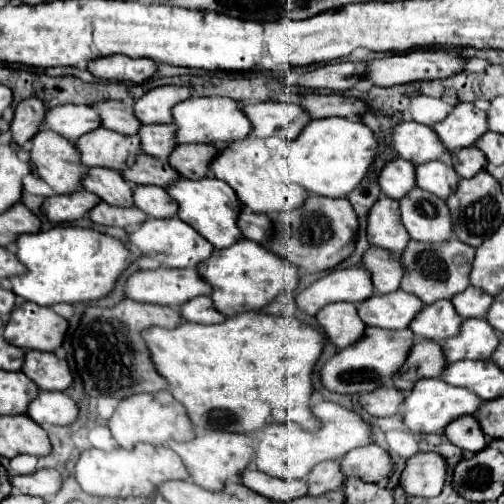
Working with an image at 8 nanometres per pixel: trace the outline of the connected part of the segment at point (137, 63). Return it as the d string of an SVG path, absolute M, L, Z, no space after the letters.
M110 55L98 61L92 61L88 71L106 81L142 83L158 71L158 63L152 59L130 59L122 55Z

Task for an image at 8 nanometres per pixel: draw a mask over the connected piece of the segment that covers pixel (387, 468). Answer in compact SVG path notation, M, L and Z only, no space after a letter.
M374 443L352 449L344 457L340 457L338 463L346 477L358 477L368 483L380 483L394 471L392 457Z

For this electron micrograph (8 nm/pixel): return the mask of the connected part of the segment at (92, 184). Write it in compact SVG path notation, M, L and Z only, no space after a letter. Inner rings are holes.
M94 167L86 171L86 177L82 179L82 189L98 195L102 201L110 205L130 207L132 205L132 193L134 185L122 179L122 175L114 169L106 167Z

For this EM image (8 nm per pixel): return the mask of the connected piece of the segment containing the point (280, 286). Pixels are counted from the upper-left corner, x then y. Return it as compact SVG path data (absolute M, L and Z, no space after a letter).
M238 239L234 245L226 249L214 249L214 253L196 265L200 277L210 283L212 293L210 299L214 309L232 317L244 311L258 311L270 299L274 299L284 289L294 289L298 283L296 267L288 261L282 261L278 255L266 251L262 245L250 239Z

